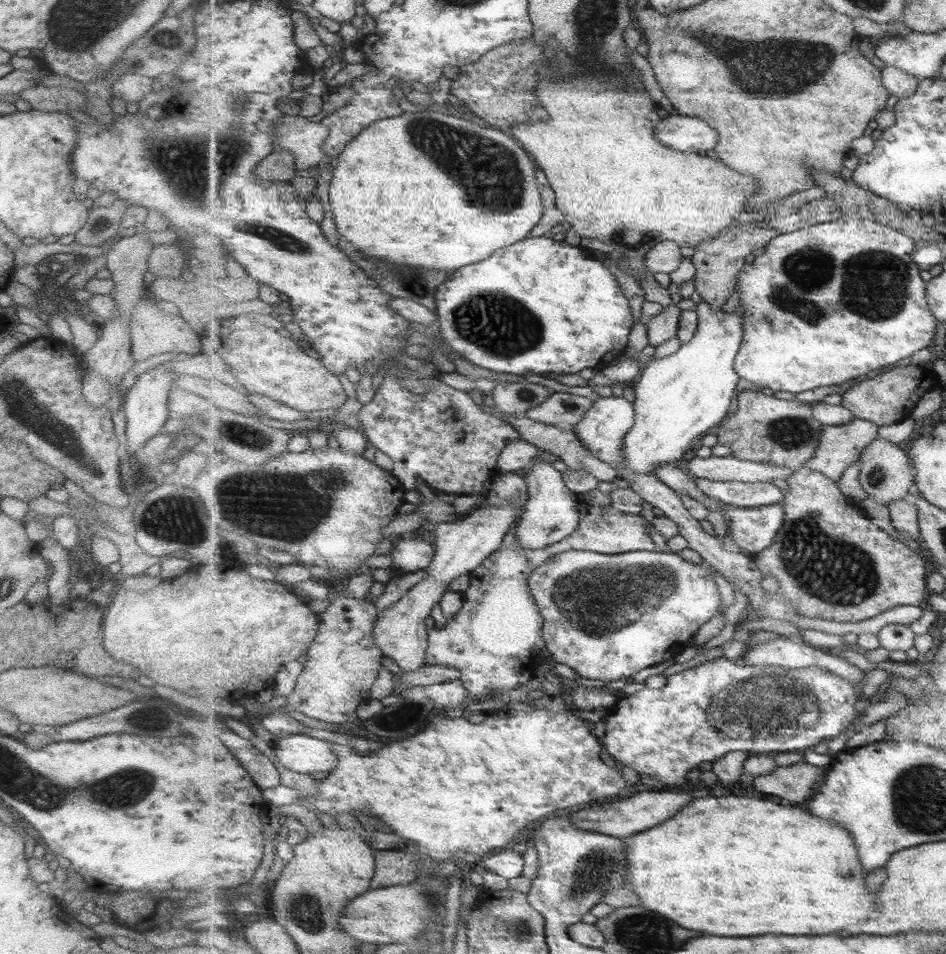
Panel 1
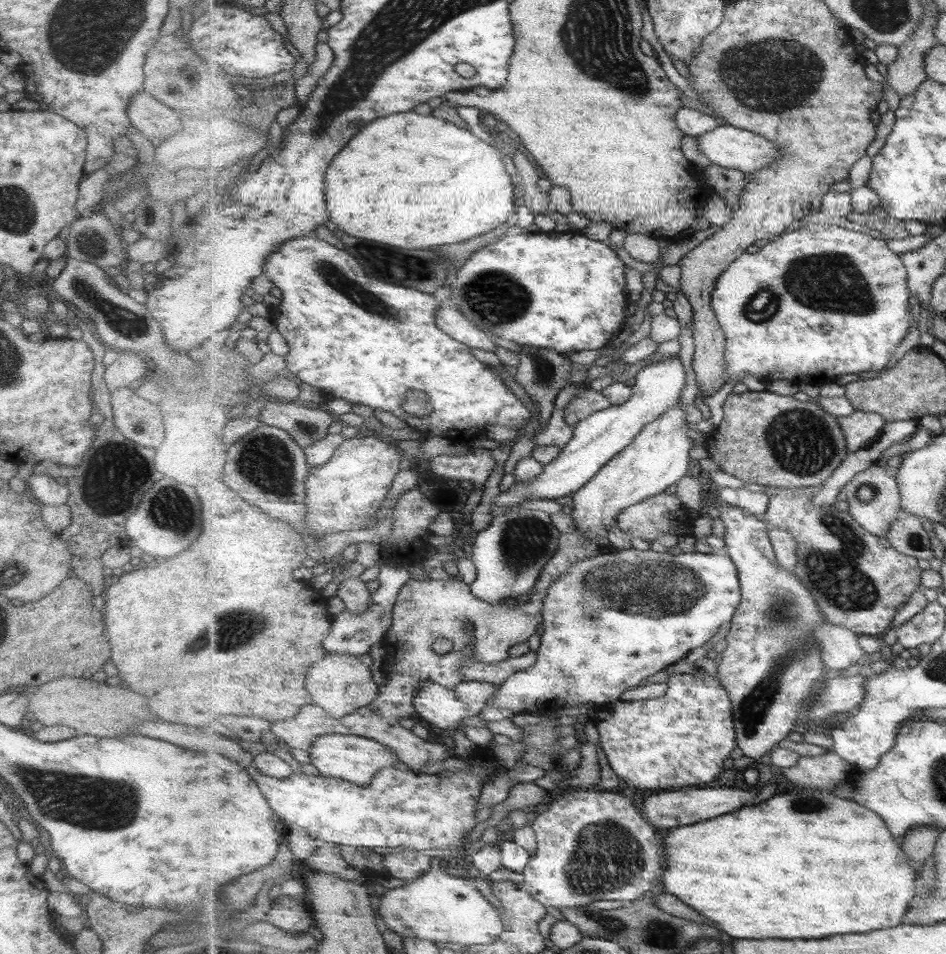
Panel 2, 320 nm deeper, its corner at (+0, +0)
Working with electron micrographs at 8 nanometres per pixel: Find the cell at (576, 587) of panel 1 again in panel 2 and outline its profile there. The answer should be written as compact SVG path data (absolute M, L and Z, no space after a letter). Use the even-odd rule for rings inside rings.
M623 549L615 550L613 553L605 553L601 556L586 558L578 562L569 573L565 573L550 589L544 602L544 633L540 635L540 644L537 648L537 662L527 670L515 672L509 676L503 684L493 694L491 702L486 706L497 708L507 708L512 710L515 715L523 713L545 714L551 710L561 708L581 708L586 704L599 704L603 707L610 707L619 702L622 694L628 690L640 687L646 680L655 673L661 672L668 666L682 661L691 650L705 646L707 642L715 639L717 630L721 630L723 624L730 624L738 611L742 601L742 583L738 567L733 559L726 552L713 551L710 553L692 552L680 553L678 555L670 553L657 553L651 549L637 550Z

